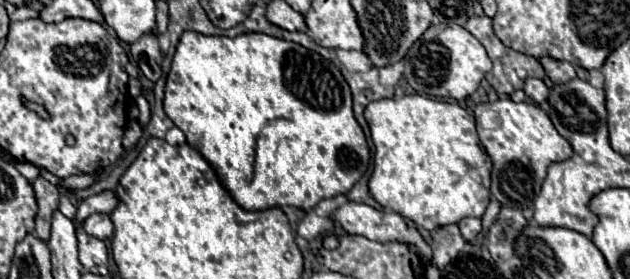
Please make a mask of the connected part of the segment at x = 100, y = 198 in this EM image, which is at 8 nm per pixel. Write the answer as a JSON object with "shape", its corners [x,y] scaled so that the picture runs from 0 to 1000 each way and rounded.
{"shape":[[[162,685],[156,699],[143,699],[140,713],[133,713],[124,742],[124,763],[121,763],[121,814],[133,799],[133,785],[140,771],[149,771],[149,763],[178,763],[187,735],[187,699],[184,685]]]}

